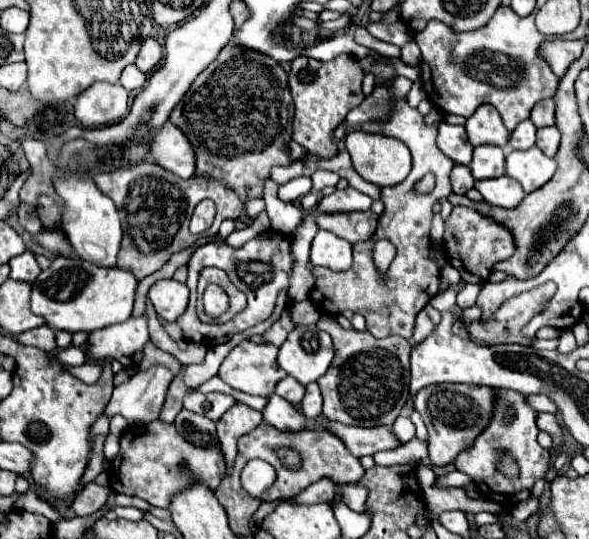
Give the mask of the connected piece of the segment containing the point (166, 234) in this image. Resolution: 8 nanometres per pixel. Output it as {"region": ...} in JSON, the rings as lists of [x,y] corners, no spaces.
{"region":[[[144,159],[136,165],[122,165],[110,173],[98,173],[94,175],[94,179],[120,211],[124,239],[118,253],[118,265],[132,269],[138,279],[156,273],[172,257],[172,253],[186,249],[198,239],[188,231],[188,223],[194,207],[202,199],[212,199],[216,203],[214,225],[202,235],[216,235],[224,219],[238,219],[244,211],[240,199],[234,195],[234,191],[228,191],[224,183],[216,183],[216,179],[208,179],[208,175],[180,179],[178,175],[164,171],[150,159]]]}

